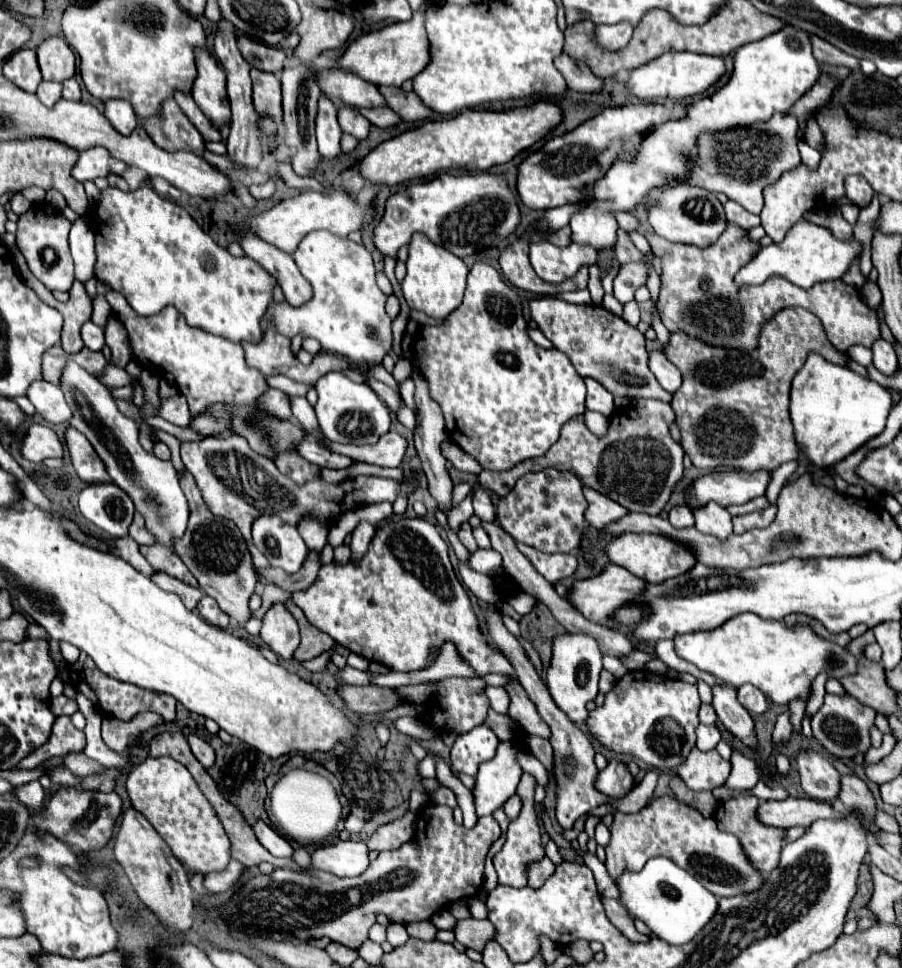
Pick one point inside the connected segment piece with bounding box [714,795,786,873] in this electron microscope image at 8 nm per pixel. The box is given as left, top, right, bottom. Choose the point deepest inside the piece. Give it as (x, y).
(763, 843)

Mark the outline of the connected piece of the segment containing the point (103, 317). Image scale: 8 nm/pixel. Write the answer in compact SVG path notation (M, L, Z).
M96 295L96 299L92 301L92 305L94 305L94 311L92 311L92 323L96 323L98 327L106 327L106 321L108 321L108 317L110 317L110 305L106 303L106 299L104 299L104 295Z

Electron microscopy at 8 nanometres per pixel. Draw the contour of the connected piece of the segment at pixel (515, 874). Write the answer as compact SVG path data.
M528 773L522 775L522 781L518 785L518 795L522 799L522 811L520 815L510 823L508 827L508 839L504 843L504 847L494 855L494 867L498 873L498 885L510 885L510 887L524 887L526 885L526 875L524 875L524 867L528 863L532 863L534 859L540 859L544 855L544 849L540 845L540 827L538 827L538 815L536 815L536 805L534 805L534 783L536 779Z

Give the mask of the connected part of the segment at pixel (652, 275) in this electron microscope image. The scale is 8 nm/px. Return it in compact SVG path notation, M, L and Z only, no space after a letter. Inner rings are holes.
M650 263L650 271L648 271L648 281L646 281L646 285L650 287L650 293L652 293L652 301L658 297L658 291L660 291L660 275L656 273L656 269L654 269L654 265Z

